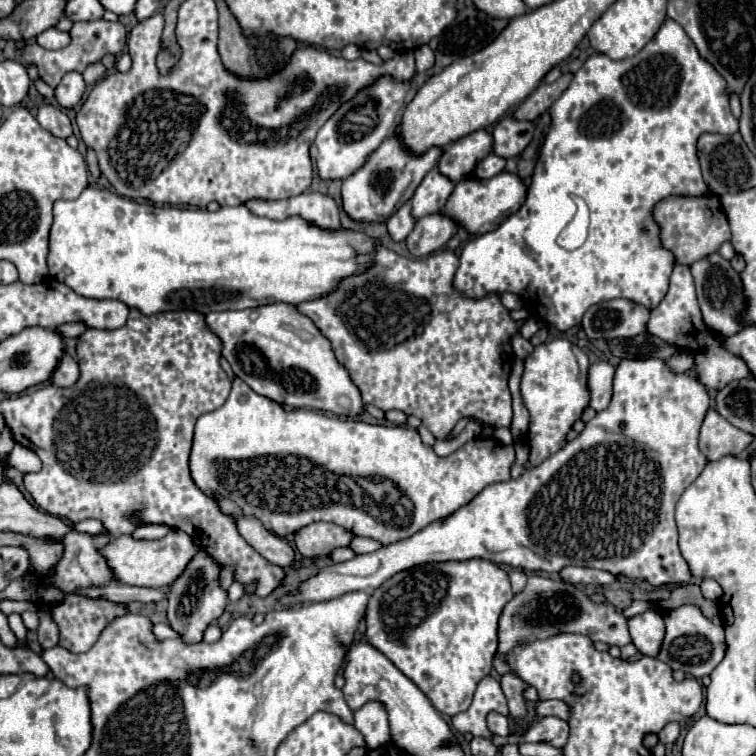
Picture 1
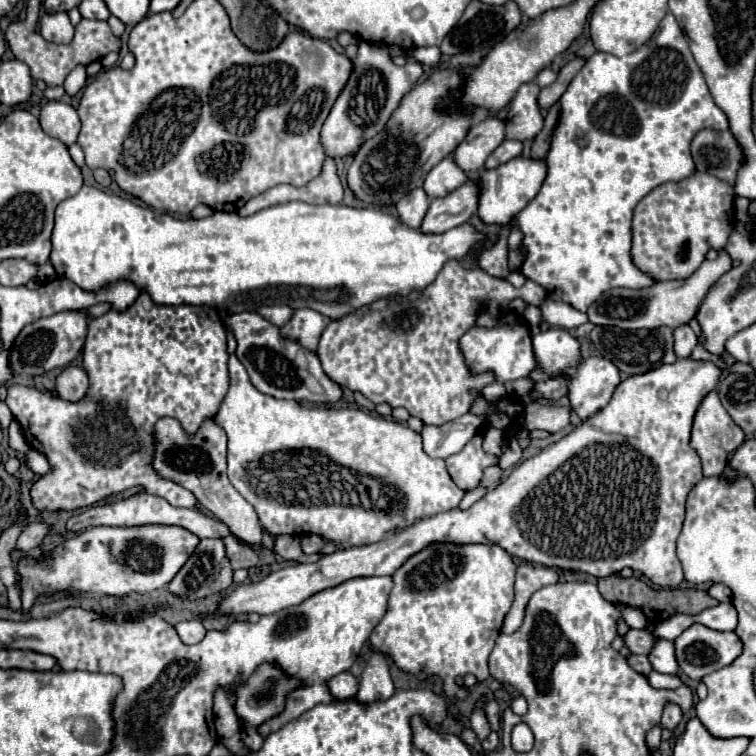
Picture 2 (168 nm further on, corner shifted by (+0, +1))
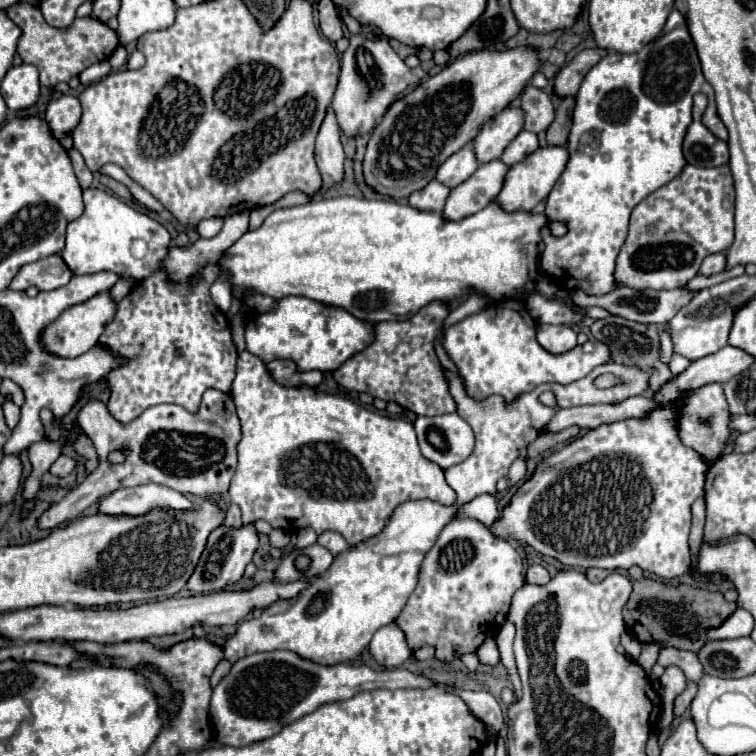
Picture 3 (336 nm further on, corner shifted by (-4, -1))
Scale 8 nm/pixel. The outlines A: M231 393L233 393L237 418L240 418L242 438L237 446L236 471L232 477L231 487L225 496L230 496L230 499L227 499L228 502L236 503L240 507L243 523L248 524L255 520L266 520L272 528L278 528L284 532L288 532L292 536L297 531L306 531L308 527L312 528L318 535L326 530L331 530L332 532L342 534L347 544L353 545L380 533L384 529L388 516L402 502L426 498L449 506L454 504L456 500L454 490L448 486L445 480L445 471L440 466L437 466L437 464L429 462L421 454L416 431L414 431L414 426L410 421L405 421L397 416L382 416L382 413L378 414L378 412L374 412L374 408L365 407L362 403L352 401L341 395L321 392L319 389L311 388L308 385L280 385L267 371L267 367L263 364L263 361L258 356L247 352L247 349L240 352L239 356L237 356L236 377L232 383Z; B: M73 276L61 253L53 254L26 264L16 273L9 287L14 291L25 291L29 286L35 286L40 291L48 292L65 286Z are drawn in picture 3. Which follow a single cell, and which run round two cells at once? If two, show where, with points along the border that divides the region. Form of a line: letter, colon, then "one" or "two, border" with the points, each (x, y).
A: one
B: one

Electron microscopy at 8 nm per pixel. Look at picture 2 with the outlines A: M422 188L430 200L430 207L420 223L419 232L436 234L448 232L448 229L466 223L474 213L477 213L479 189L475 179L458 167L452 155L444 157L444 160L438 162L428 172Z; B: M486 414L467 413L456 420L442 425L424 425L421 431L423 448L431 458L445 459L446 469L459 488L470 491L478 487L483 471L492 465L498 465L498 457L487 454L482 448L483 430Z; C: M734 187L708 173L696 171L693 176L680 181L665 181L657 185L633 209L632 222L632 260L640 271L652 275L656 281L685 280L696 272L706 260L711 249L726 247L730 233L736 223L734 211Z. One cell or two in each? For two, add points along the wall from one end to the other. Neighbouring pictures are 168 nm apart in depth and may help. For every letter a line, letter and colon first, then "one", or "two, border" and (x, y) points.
A: two, border (471, 177), (444, 197), (435, 197), (430, 201)
B: two, border (481, 430), (457, 452), (444, 458)
C: one

